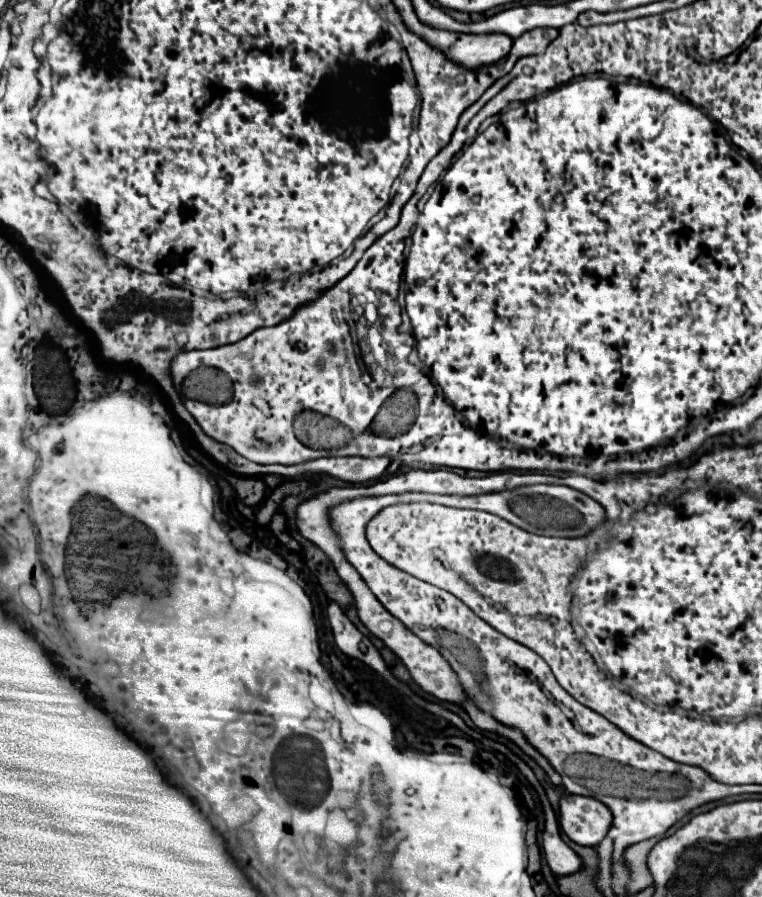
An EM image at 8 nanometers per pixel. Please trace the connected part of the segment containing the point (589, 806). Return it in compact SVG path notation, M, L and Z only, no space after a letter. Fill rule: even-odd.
M562 796L560 804L560 830L580 846L596 846L606 836L612 814L602 802L584 796Z

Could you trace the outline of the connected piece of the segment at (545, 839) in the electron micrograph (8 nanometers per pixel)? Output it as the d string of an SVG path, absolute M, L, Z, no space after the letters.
M550 828L548 836L542 836L542 850L546 854L546 862L556 876L574 874L580 870L582 862L580 858L568 848L568 844L562 840L558 828Z

